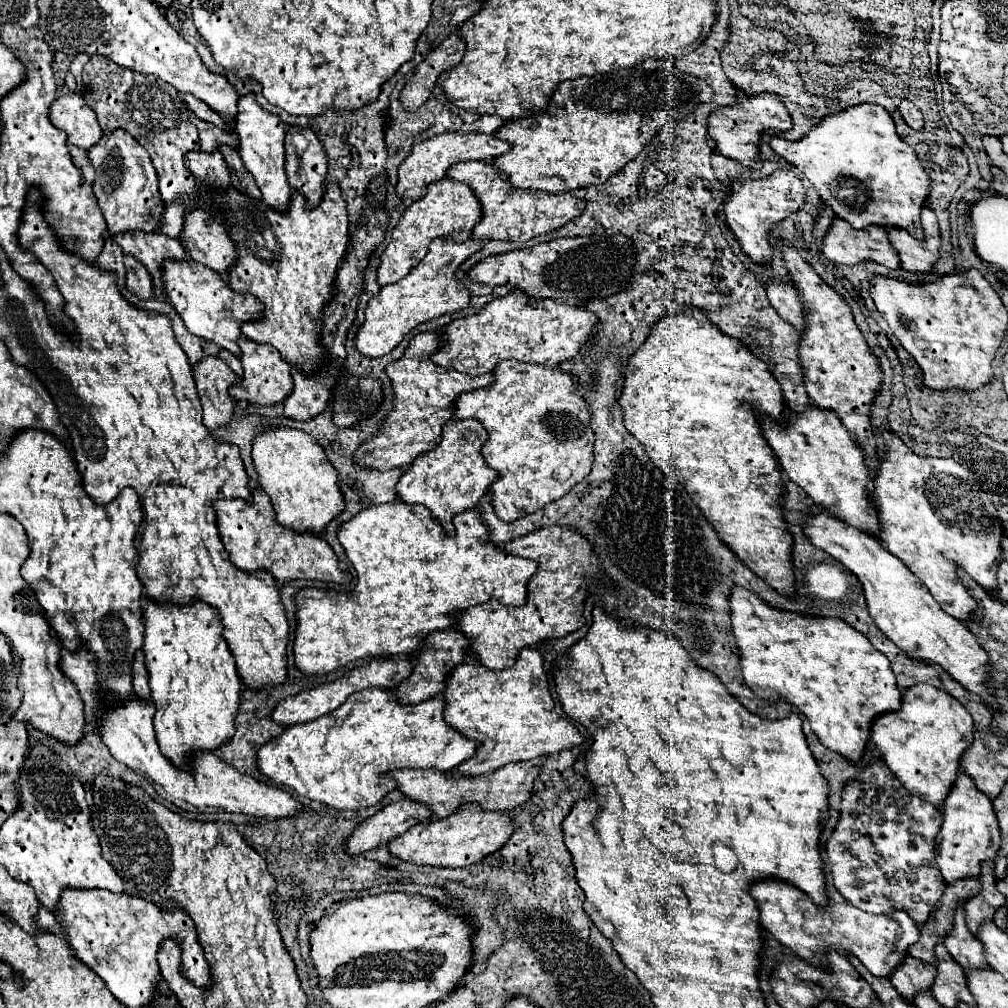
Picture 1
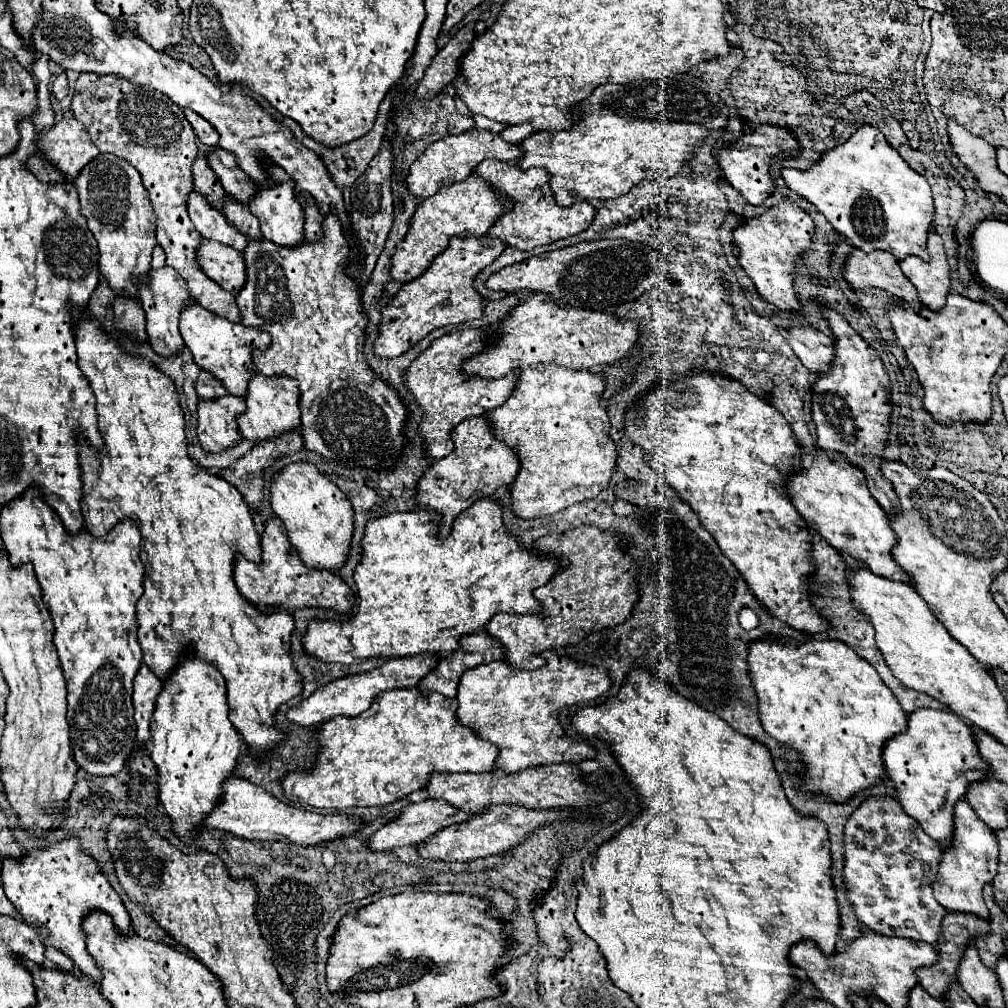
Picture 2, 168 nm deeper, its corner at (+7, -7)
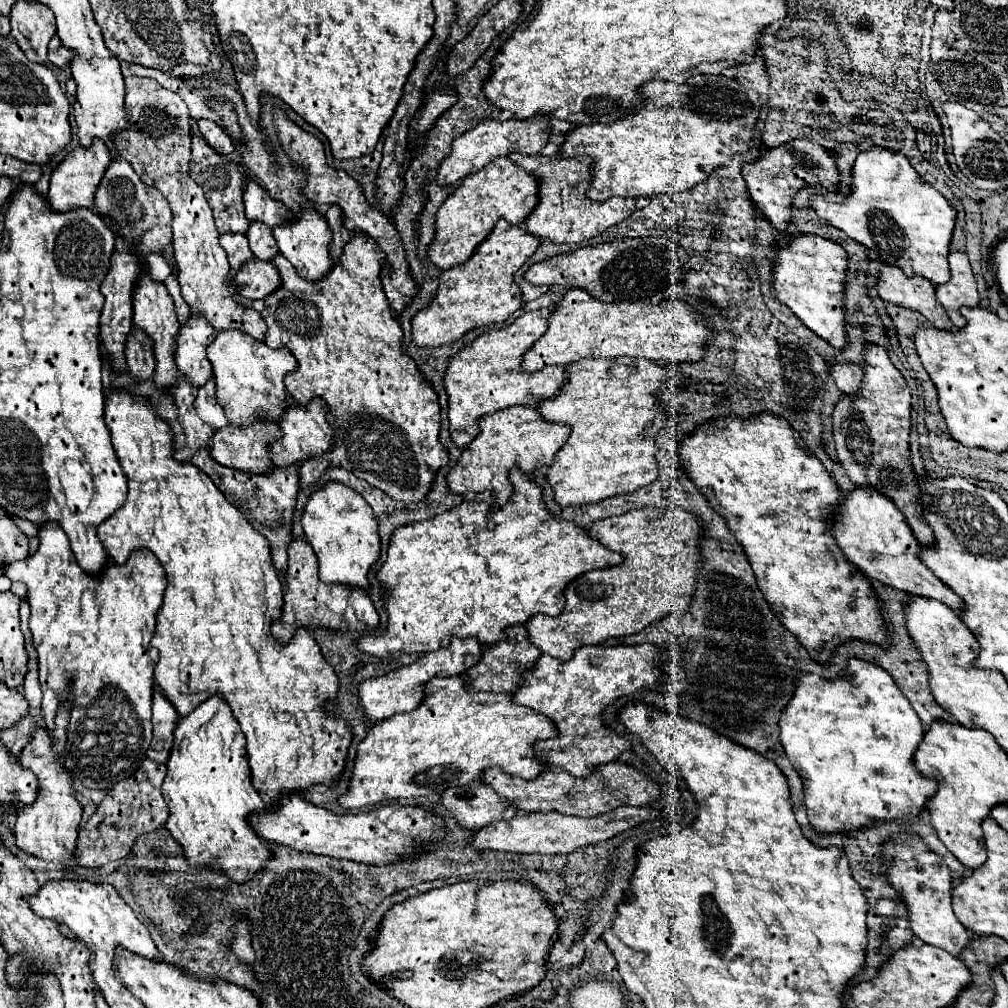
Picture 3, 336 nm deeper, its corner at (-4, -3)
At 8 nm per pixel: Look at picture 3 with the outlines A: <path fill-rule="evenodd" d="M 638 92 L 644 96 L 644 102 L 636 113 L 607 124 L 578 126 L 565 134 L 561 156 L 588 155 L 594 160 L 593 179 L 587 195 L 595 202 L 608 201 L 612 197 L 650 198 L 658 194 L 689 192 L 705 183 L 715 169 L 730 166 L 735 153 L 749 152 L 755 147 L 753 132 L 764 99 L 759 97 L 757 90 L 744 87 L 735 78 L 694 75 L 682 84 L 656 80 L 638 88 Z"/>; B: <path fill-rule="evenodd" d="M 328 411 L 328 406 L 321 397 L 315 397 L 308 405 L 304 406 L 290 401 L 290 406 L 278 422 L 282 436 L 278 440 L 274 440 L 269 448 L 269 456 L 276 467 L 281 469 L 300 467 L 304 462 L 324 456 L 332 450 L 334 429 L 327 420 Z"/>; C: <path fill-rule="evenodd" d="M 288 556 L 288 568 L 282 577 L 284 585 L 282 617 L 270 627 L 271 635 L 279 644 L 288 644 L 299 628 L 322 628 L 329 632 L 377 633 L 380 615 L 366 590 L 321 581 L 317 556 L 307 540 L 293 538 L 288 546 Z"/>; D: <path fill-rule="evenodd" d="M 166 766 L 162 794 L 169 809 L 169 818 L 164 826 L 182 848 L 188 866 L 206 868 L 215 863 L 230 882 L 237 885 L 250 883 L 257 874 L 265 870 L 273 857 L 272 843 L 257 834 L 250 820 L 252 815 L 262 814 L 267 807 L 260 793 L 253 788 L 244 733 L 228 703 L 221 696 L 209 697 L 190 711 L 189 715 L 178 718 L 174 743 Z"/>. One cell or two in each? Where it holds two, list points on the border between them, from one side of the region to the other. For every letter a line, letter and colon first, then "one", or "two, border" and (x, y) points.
A: one
B: one
C: one
D: one

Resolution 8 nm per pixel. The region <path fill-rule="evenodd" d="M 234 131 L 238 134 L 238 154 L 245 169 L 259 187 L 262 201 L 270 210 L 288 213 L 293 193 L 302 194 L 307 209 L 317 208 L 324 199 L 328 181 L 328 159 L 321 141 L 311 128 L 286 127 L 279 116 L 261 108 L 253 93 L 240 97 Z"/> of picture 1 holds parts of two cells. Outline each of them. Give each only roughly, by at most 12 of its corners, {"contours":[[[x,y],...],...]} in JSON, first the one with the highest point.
{"contours":[[[240,97],[238,154],[270,210],[288,213],[286,124]],[[311,128],[286,129],[285,170],[307,209],[324,199],[328,159]]]}

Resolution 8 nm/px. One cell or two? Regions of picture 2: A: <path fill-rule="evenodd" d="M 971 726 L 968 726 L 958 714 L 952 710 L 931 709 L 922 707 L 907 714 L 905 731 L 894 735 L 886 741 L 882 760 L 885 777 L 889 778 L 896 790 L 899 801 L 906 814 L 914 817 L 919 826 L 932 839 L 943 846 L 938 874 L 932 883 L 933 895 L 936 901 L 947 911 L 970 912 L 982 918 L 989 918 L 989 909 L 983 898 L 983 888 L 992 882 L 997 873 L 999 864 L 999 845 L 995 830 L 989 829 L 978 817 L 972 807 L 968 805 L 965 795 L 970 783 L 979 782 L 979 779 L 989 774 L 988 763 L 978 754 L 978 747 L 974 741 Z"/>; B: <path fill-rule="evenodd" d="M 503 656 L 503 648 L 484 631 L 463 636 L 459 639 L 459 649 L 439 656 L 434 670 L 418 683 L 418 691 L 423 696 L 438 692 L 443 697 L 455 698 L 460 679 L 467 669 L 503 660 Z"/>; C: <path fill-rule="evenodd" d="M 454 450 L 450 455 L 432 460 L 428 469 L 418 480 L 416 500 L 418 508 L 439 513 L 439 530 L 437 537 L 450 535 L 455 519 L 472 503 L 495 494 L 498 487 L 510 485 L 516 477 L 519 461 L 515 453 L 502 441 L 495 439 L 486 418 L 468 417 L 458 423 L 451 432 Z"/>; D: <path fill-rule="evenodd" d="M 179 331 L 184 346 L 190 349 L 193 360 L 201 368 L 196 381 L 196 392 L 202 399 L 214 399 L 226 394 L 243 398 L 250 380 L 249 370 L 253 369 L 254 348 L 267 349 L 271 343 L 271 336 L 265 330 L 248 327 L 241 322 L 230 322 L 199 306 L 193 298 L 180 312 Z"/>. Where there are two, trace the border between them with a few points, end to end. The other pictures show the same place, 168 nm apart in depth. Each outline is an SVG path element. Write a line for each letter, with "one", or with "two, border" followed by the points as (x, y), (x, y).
A: two, border (964, 798), (962, 797), (953, 806), (951, 841), (948, 844), (942, 845)
B: one
C: one
D: two, border (201, 369), (209, 370), (221, 382), (228, 393)

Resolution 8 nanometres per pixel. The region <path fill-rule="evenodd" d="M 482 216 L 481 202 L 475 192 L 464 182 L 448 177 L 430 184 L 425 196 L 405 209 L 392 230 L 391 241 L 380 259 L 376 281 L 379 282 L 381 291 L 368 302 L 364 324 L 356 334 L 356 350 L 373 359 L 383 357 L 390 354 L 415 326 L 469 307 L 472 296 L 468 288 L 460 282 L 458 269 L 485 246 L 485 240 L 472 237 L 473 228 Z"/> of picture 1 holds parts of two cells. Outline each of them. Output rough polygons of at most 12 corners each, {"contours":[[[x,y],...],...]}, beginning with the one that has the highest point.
{"contours":[[[445,177],[405,209],[380,259],[383,287],[405,278],[429,243],[472,238],[481,202]],[[485,242],[429,243],[372,296],[356,350],[390,354],[415,326],[467,309],[458,269]]]}

